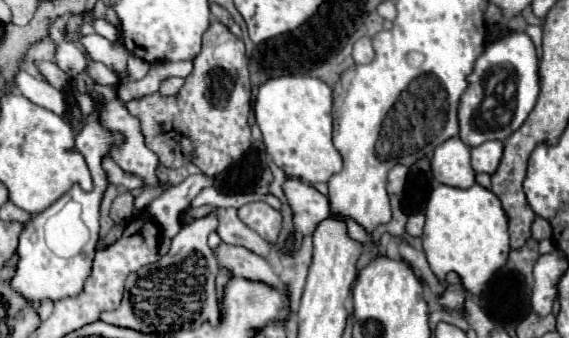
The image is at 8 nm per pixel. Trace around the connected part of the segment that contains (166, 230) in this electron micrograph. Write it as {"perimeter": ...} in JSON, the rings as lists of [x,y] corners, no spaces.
{"perimeter":[[[204,174],[188,176],[182,184],[172,186],[162,196],[148,204],[148,214],[152,222],[158,226],[162,236],[174,238],[180,232],[180,216],[186,210],[186,204],[206,186],[212,186],[214,178],[206,178]]]}

